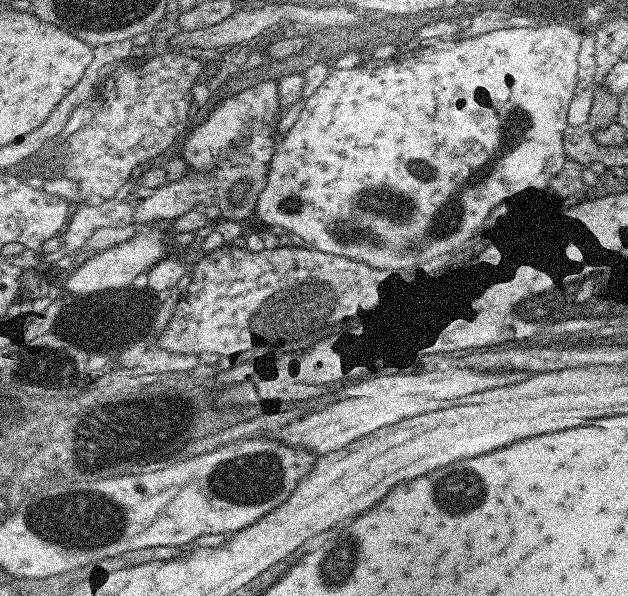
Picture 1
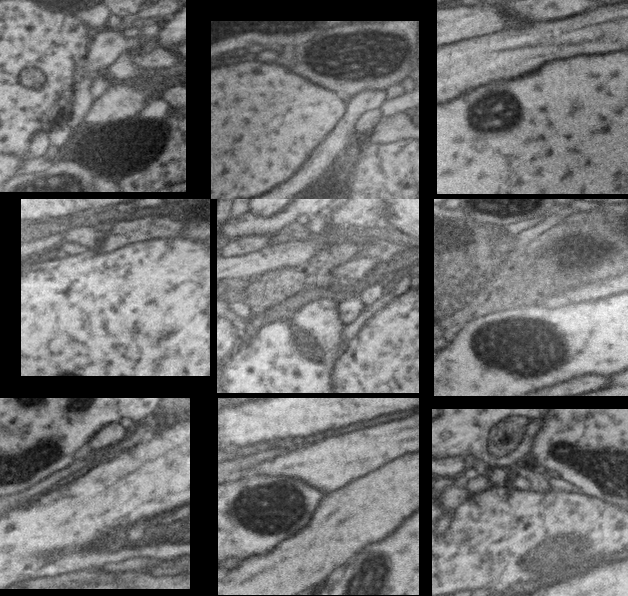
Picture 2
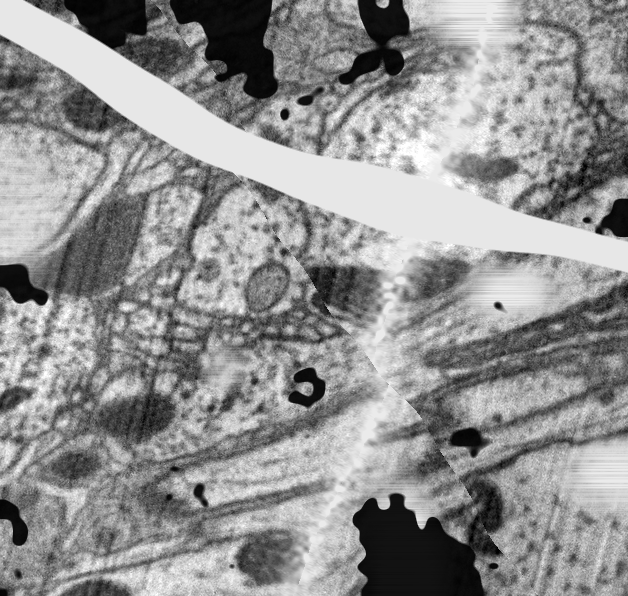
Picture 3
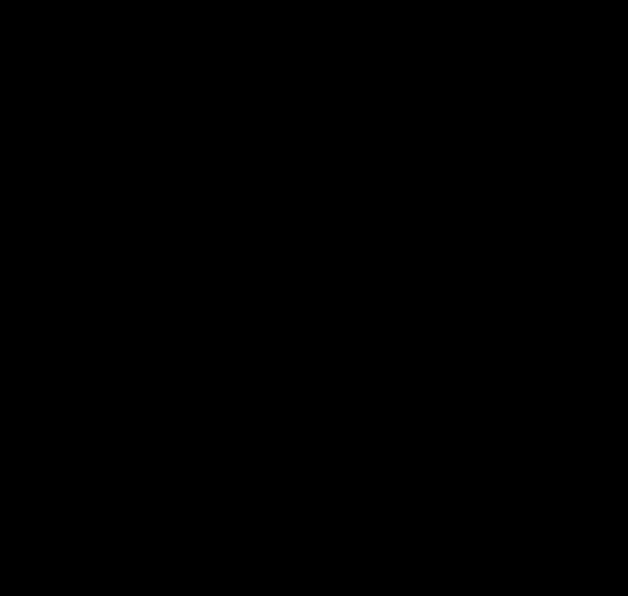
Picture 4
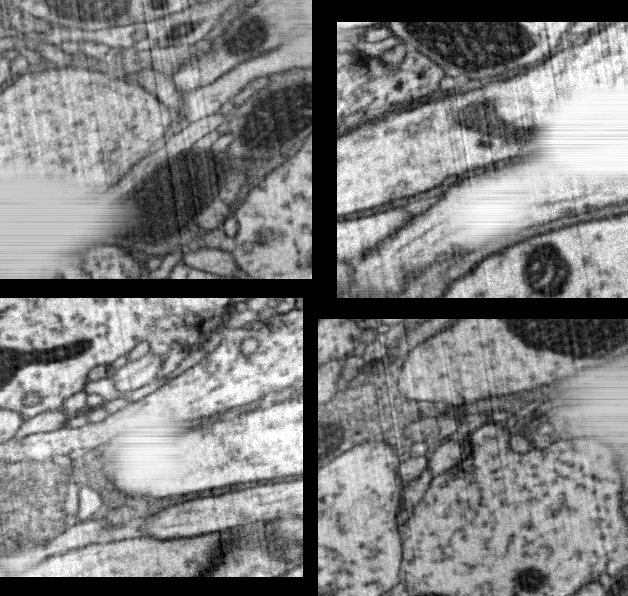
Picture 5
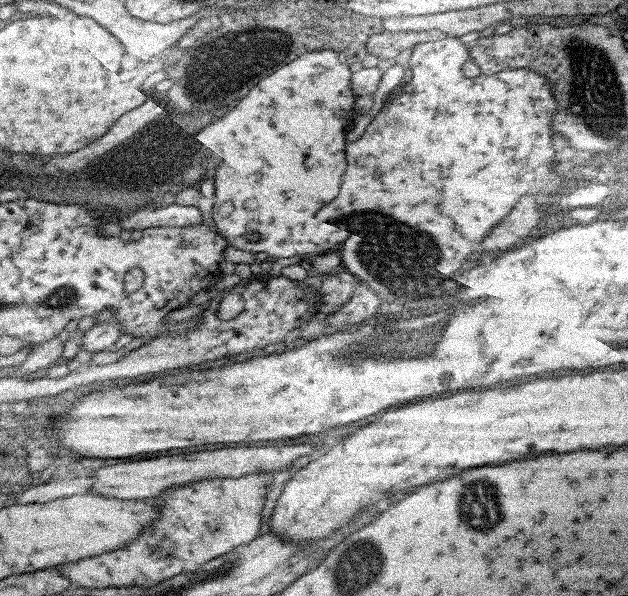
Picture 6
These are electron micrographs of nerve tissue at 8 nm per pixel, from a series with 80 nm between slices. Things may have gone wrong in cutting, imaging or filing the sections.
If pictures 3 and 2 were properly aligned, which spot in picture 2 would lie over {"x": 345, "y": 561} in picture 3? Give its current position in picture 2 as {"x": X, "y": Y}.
{"x": 336, "y": 537}

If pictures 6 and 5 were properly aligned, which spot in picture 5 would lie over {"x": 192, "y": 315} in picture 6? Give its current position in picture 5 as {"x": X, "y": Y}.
{"x": 214, "y": 355}

